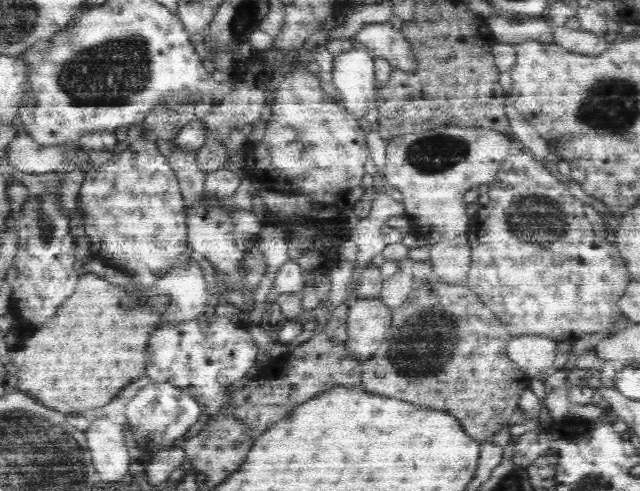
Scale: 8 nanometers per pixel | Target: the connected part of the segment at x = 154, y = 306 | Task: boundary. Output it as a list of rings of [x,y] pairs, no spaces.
[[[84,273],[78,281],[74,297],[66,299],[64,307],[59,307],[52,321],[48,321],[44,327],[38,327],[27,337],[25,349],[19,356],[21,364],[17,368],[16,389],[37,398],[44,406],[58,409],[62,413],[84,411],[88,414],[90,407],[95,411],[100,409],[117,396],[123,386],[136,381],[146,371],[151,333],[158,328],[158,317],[170,300],[169,293],[138,299],[122,285],[110,283],[96,273]]]

